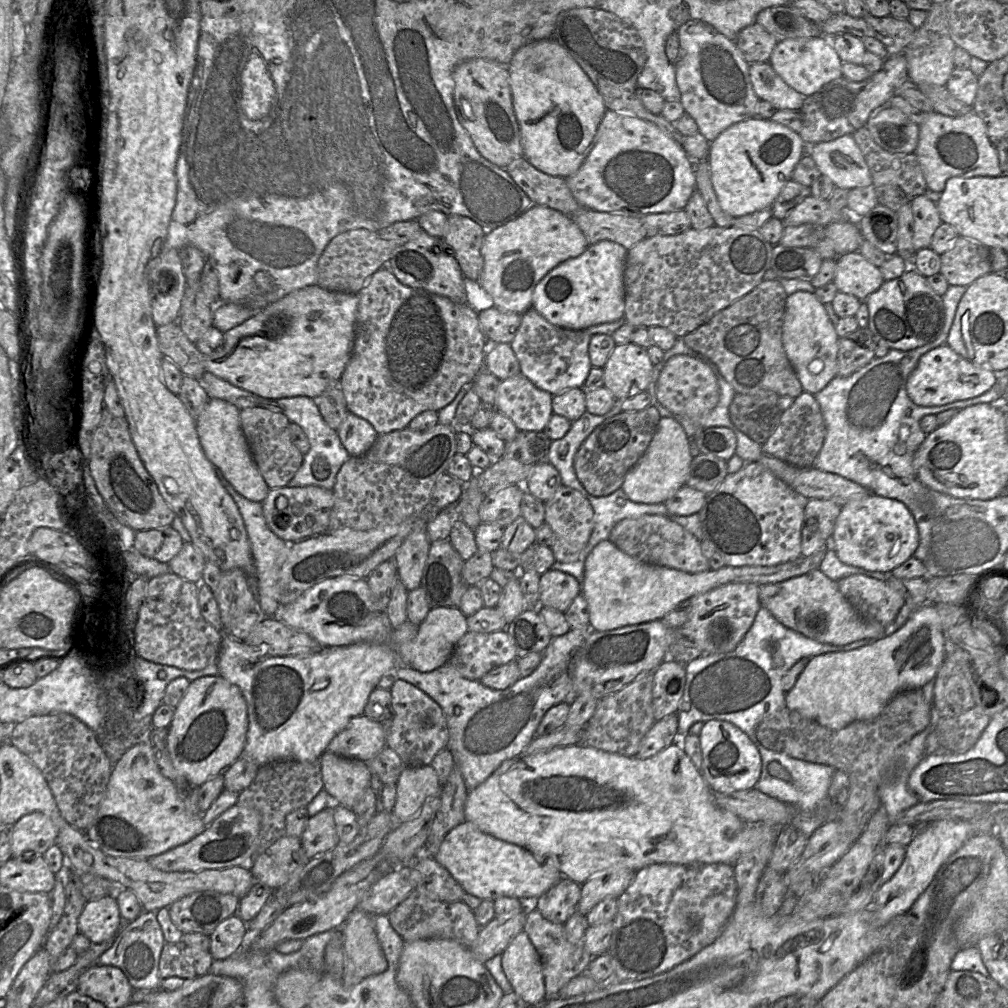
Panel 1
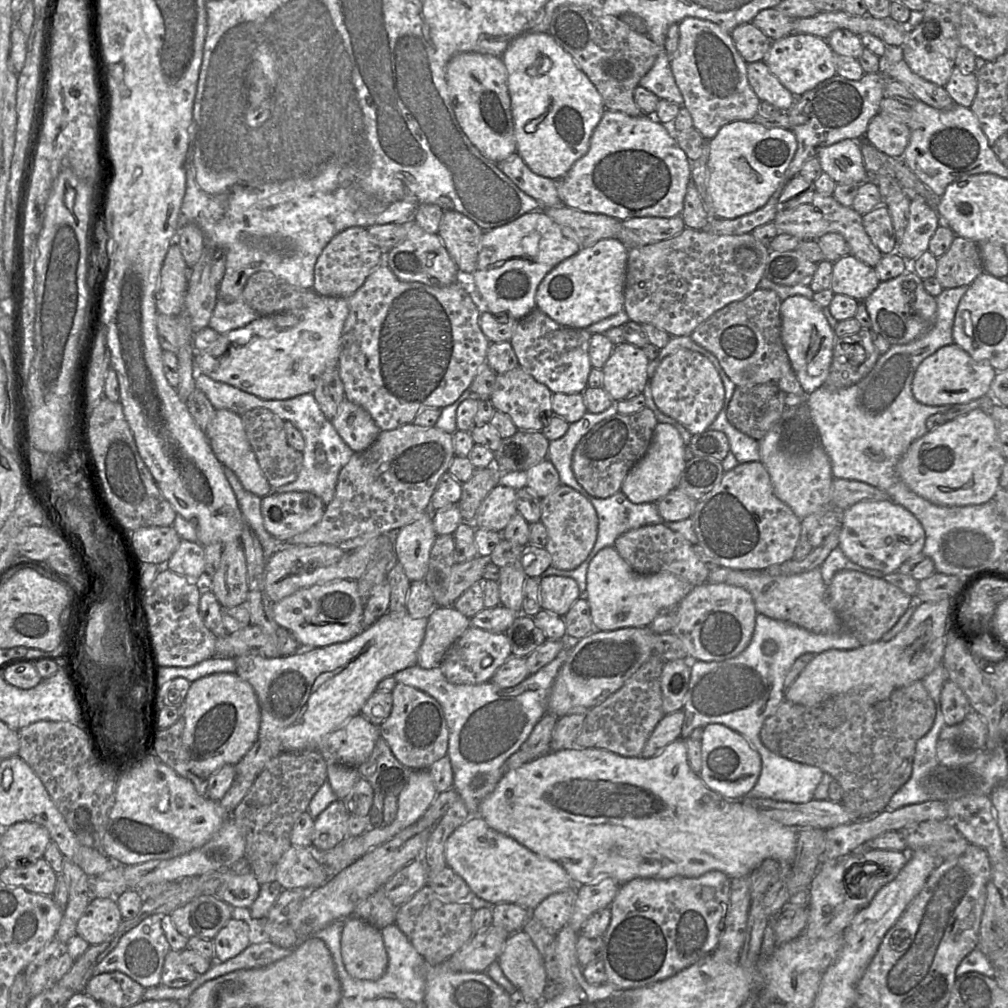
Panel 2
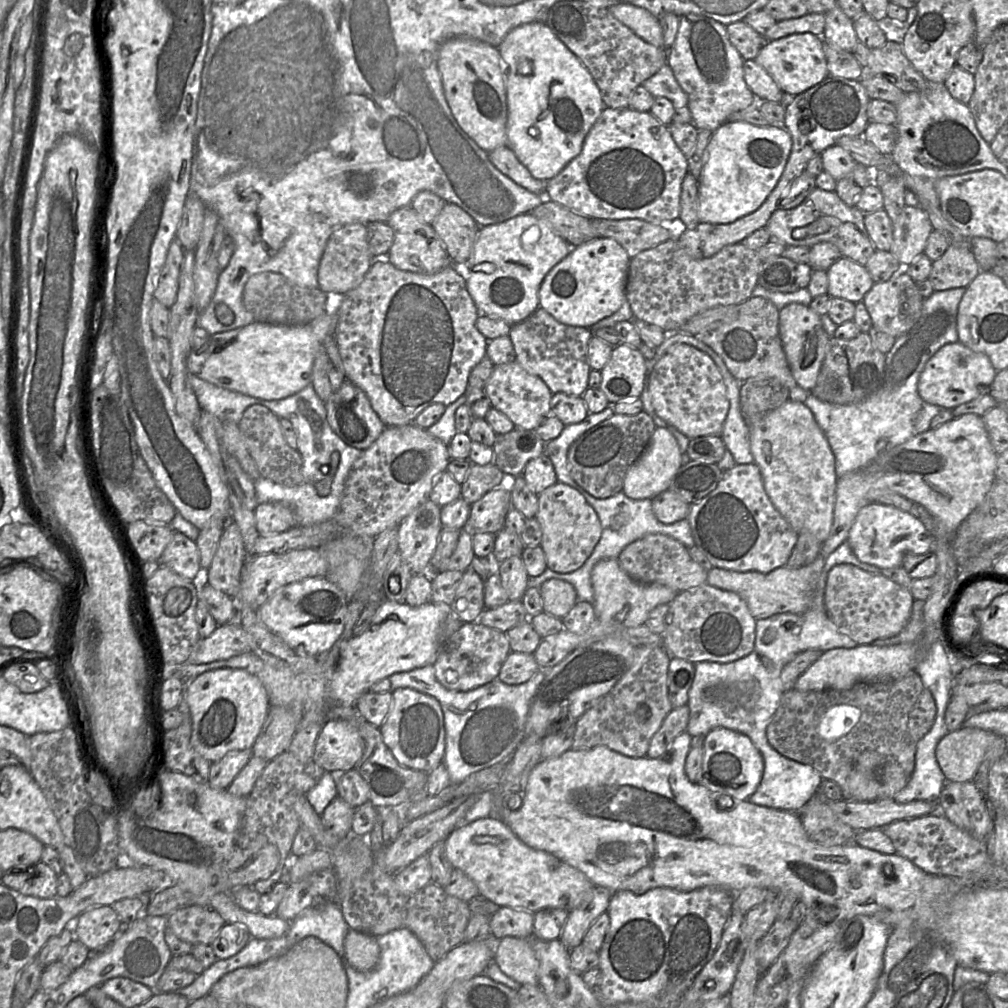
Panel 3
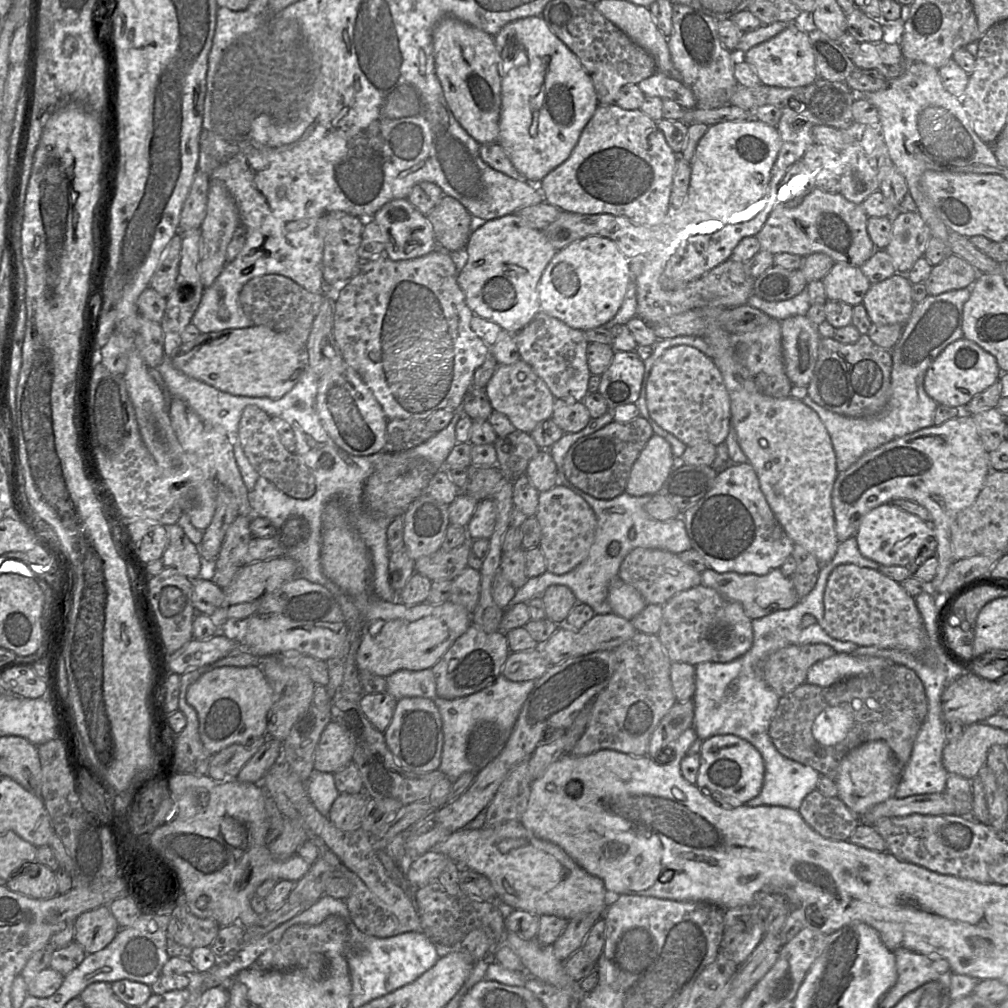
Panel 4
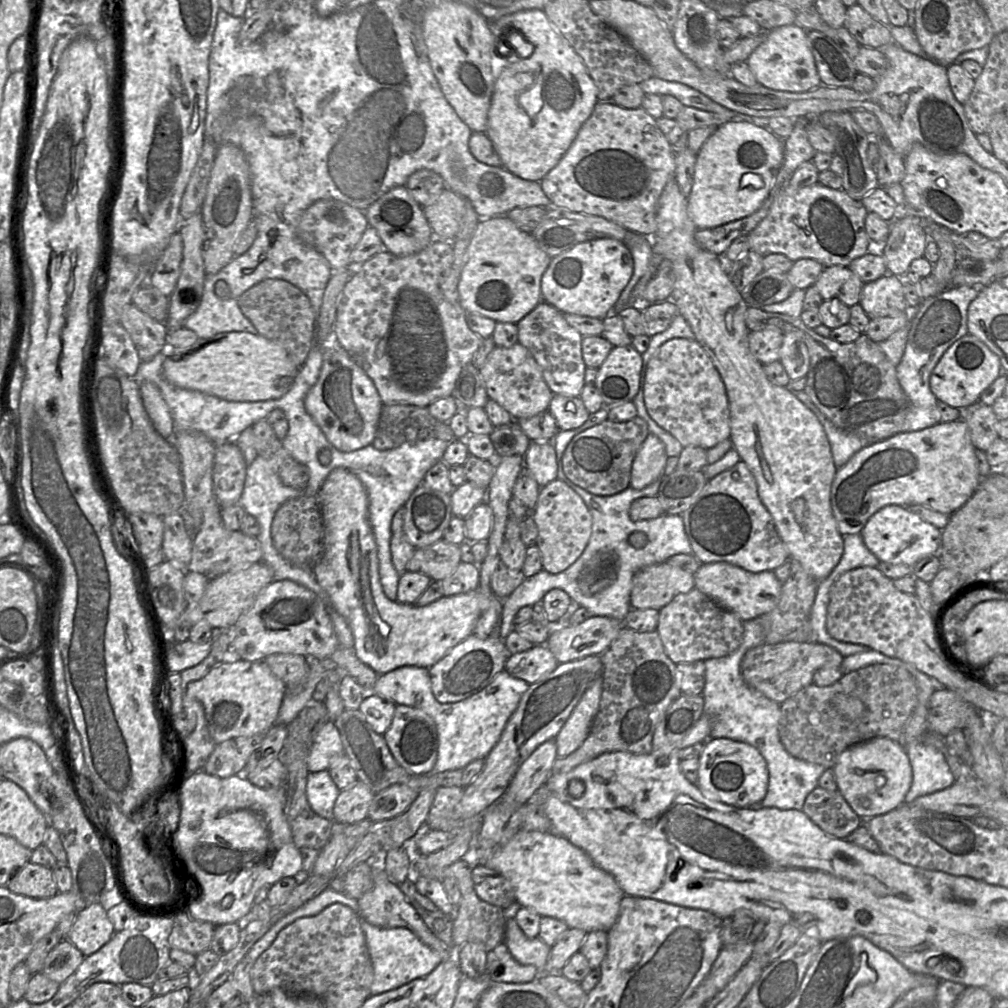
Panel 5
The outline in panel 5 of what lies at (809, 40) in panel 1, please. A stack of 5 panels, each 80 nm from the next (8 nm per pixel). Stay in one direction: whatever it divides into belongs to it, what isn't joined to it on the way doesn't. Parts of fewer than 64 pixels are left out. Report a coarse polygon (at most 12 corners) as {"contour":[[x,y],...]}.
{"contour":[[794,24],[767,32],[746,60],[759,85],[792,93],[822,85]]}

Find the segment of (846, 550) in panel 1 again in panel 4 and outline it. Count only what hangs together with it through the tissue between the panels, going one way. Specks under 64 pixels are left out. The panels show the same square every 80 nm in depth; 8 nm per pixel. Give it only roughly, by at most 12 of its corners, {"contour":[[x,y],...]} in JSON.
{"contour":[[893,504],[862,519],[860,553],[907,567],[936,556],[934,528]]}

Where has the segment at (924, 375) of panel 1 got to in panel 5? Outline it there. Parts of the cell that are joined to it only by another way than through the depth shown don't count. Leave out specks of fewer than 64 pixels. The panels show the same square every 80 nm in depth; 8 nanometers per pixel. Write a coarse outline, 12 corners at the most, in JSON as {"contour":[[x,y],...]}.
{"contour":[[967,333],[930,375],[939,401],[965,409],[1003,372]]}

